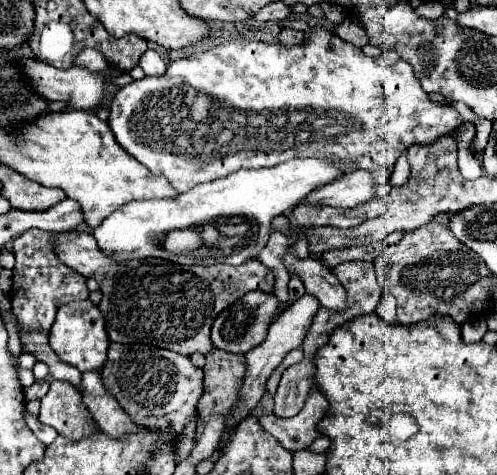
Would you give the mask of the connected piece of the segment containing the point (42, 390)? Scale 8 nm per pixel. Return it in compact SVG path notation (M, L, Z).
M42 379L42 381L36 381L32 387L24 389L24 395L26 395L26 401L30 399L42 399L48 391L48 385L50 385L50 379Z

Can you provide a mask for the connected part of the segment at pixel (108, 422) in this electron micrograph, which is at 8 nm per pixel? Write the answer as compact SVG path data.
M86 371L82 373L82 401L88 405L88 411L92 413L98 427L108 433L110 437L120 437L128 431L136 431L134 423L126 413L122 413L122 407L114 397L108 393L108 389L102 387L98 371Z

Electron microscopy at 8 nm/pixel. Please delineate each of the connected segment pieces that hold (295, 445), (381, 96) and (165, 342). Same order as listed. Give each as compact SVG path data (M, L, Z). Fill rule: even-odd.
M314 387L308 393L308 399L298 415L294 415L290 419L276 419L276 415L264 415L258 421L286 449L298 451L298 449L310 447L314 443L314 439L318 439L322 435L322 431L318 429L318 423L326 415L328 407L330 405L328 405L328 399L324 397L324 393Z
M314 27L310 41L302 43L302 45L296 45L296 47L284 47L280 43L264 43L264 41L222 41L222 43L210 47L210 49L194 51L188 57L172 61L166 75L162 75L162 77L144 77L144 79L132 81L130 85L124 85L116 93L116 97L112 99L110 117L108 117L108 125L110 125L116 141L130 155L134 155L138 161L142 161L142 165L146 165L152 173L168 177L168 181L172 183L172 187L178 193L182 193L186 189L192 189L198 183L210 183L214 179L226 177L226 175L234 173L234 171L238 171L238 169L274 167L274 165L290 161L294 157L328 157L328 155L338 157L342 161L348 161L352 169L370 169L374 173L374 177L376 177L376 183L386 185L386 183L390 183L390 175L394 171L396 159L400 157L404 147L408 147L408 145L412 145L416 141L418 143L432 143L440 135L452 135L452 131L460 123L462 123L462 117L458 115L458 111L454 107L438 105L428 97L428 93L422 89L422 85L418 85L418 77L414 77L414 71L410 69L410 65L406 65L406 61L402 61L402 57L398 57L398 53L386 51L376 59L368 57L368 55L362 53L362 49L342 41L338 35L334 35L334 33L330 33L330 31L322 29L322 27ZM186 87L194 89L196 93L208 95L212 101L220 101L224 107L240 109L240 111L244 111L246 117L260 117L260 115L266 115L266 113L274 113L274 115L278 115L278 119L222 119L222 111L186 111Z
M72 231L58 233L56 251L64 265L82 275L90 275L100 283L104 299L100 311L106 321L110 341L116 343L148 343L182 355L208 353L212 349L210 327L214 317L230 303L242 299L248 291L274 291L274 273L260 261L250 259L238 267L232 265L176 265L162 259L114 261L98 249L90 233Z

